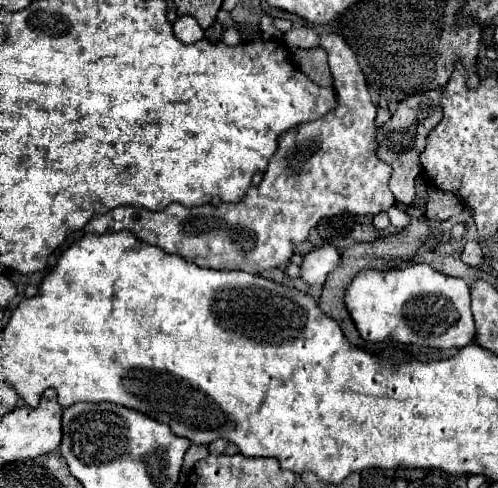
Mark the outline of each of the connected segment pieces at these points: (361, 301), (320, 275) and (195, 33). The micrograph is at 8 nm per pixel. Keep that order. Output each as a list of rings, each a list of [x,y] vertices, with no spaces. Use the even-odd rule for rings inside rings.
[[[427,264],[397,270],[359,272],[343,294],[345,306],[367,342],[401,342],[435,348],[463,348],[475,336],[469,286],[461,278],[445,276]]]
[[[333,246],[327,248],[315,248],[309,254],[303,256],[303,262],[299,264],[299,278],[313,286],[323,286],[327,280],[327,274],[337,268],[339,264],[339,252]]]
[[[181,16],[175,26],[173,26],[175,36],[183,42],[183,44],[195,44],[199,40],[205,38],[205,32],[197,26],[197,22],[193,20],[193,16]]]

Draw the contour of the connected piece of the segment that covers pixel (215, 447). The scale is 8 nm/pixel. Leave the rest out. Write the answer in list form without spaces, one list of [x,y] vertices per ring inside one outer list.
[[[215,440],[209,444],[209,454],[239,454],[239,448],[229,440]]]

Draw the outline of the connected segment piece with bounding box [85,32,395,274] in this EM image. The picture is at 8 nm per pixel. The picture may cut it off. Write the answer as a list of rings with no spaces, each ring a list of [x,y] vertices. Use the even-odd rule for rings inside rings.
[[[335,32],[321,34],[321,46],[329,54],[329,68],[333,74],[337,106],[317,120],[285,130],[279,136],[279,148],[271,156],[261,184],[251,186],[245,192],[243,200],[235,204],[221,202],[215,208],[211,204],[199,206],[199,208],[169,204],[161,212],[151,212],[139,206],[119,206],[107,214],[99,214],[93,220],[89,220],[85,226],[85,232],[105,234],[105,232],[119,232],[125,228],[125,230],[131,230],[139,240],[151,246],[159,246],[169,254],[179,254],[197,266],[213,268],[213,270],[245,270],[251,274],[259,274],[261,270],[287,264],[293,254],[293,246],[307,240],[309,230],[321,218],[337,216],[337,214],[379,214],[387,210],[389,206],[393,206],[395,196],[389,190],[391,168],[383,160],[379,160],[375,154],[377,108],[367,90],[365,76],[361,72],[361,66],[357,64],[355,52]]]

